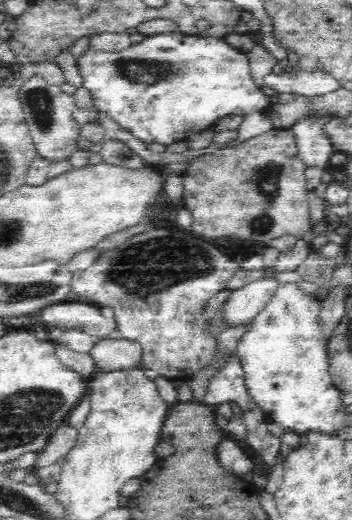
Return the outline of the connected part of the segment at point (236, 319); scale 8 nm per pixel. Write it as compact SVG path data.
M274 268L266 269L264 277L242 288L231 290L227 300L221 305L220 313L227 329L248 327L254 317L270 303L279 284L274 273Z

